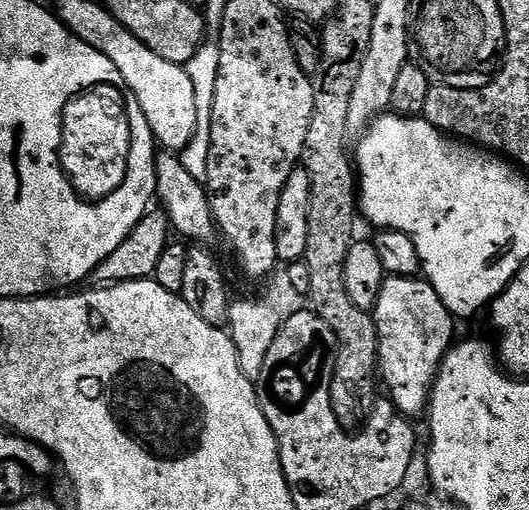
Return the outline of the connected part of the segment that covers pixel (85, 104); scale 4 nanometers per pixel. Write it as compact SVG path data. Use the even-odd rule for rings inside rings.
M93 80L93 84L85 84L85 88L77 88L77 92L65 96L65 104L57 112L57 152L53 156L57 156L57 172L69 184L69 192L73 192L77 204L96 204L101 198L113 200L121 192L121 84Z

